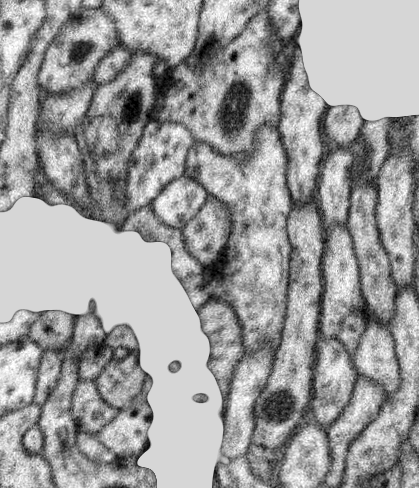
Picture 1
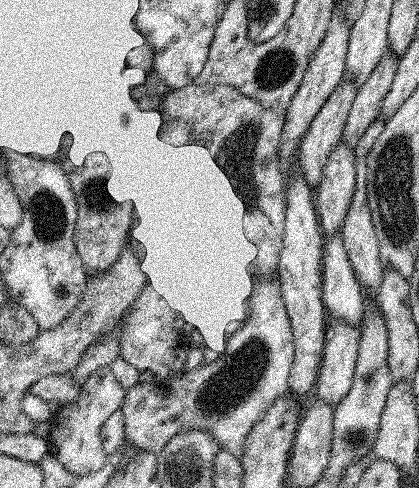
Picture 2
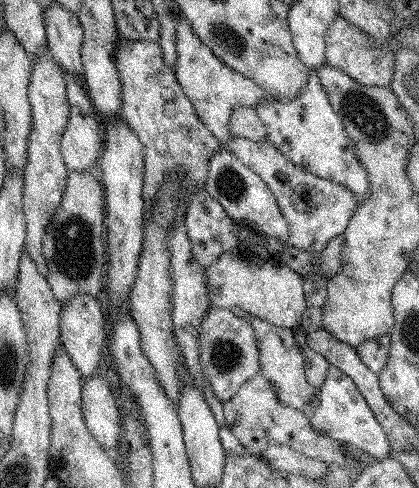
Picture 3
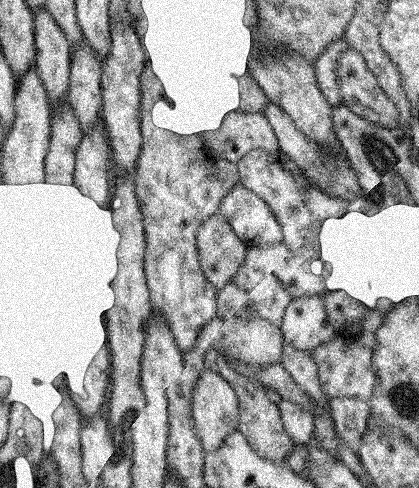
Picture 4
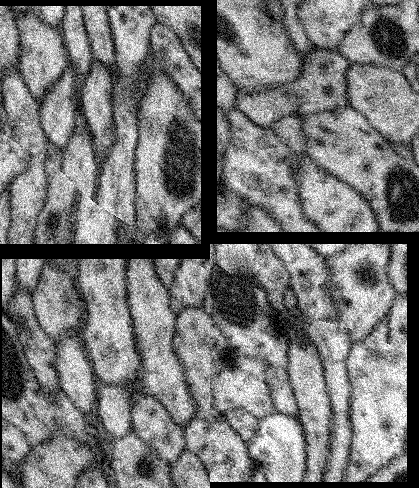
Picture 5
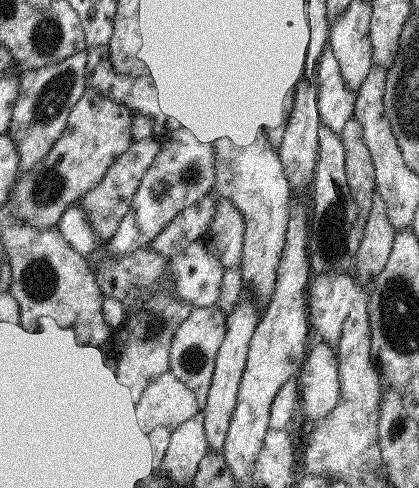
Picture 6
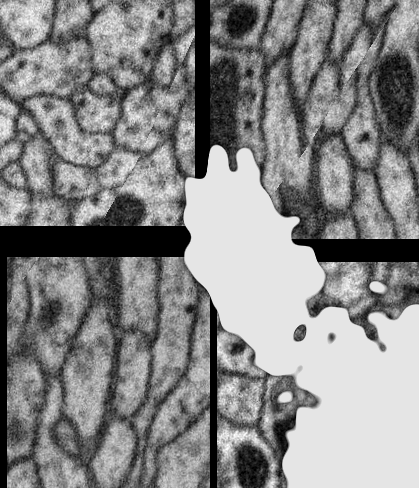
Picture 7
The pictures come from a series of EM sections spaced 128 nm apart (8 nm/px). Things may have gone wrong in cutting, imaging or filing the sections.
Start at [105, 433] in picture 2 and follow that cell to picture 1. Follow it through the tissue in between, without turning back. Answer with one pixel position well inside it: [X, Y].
[93, 413]

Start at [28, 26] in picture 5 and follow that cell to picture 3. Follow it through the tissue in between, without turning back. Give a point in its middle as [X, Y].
[41, 183]

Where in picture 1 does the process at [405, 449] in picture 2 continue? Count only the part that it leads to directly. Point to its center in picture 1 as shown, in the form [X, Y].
[378, 451]

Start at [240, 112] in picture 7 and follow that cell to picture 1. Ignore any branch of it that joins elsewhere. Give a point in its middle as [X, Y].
[225, 104]

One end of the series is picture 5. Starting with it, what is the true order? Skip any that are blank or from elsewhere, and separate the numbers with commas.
5, 6, 3, 4, 1, 7, 2

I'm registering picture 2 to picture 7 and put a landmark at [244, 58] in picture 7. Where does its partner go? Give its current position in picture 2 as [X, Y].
[274, 103]

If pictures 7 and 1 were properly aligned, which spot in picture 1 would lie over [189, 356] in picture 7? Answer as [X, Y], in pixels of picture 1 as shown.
[394, 388]

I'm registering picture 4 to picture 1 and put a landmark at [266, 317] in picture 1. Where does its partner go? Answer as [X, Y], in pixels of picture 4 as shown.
[161, 335]

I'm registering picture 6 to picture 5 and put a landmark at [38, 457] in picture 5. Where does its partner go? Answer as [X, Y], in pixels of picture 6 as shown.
[383, 410]

